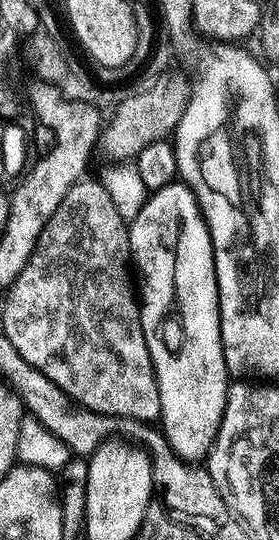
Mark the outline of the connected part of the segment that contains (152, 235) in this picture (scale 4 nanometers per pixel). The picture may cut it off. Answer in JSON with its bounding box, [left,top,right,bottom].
[128,183,230,463]

